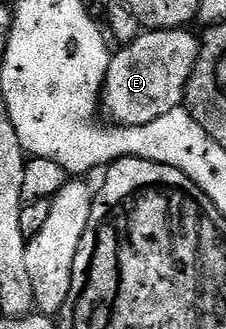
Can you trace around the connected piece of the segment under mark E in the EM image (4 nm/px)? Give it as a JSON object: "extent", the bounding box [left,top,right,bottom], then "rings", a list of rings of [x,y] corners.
{"extent":[100,29,200,126],"rings":[[[189,29],[152,30],[138,35],[135,42],[121,47],[111,57],[110,67],[106,73],[106,83],[102,86],[100,106],[111,114],[113,121],[119,126],[143,126],[152,124],[152,120],[160,120],[168,112],[179,109],[186,97],[186,85],[192,76],[192,68],[198,59],[200,38],[197,33],[189,34]]]}

